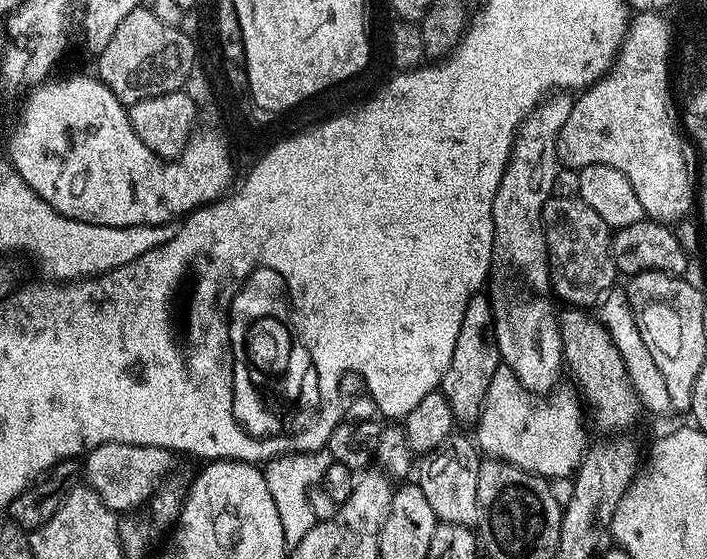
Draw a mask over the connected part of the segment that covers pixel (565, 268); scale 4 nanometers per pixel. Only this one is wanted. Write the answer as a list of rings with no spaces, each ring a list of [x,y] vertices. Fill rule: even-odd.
[[[552,196],[542,210],[542,218],[544,219],[544,244],[548,248],[548,278],[551,291],[556,291],[565,300],[565,305],[574,308],[588,310],[591,309],[591,304],[599,305],[604,297],[613,291],[615,284],[612,283],[618,279],[618,273],[612,261],[613,233],[608,224],[602,222],[602,218],[598,218],[598,213],[590,210],[590,206],[586,206],[584,200],[575,196],[570,198]]]

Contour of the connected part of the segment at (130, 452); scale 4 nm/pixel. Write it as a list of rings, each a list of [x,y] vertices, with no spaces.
[[[103,444],[89,452],[82,460],[82,476],[87,487],[102,498],[111,512],[128,514],[147,505],[165,483],[172,468],[173,453],[158,446],[134,446],[133,444]]]

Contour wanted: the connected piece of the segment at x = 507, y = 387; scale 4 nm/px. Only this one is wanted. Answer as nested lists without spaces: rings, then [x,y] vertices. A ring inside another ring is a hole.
[[[503,366],[496,368],[484,394],[480,419],[474,424],[477,449],[485,457],[512,464],[537,478],[571,477],[584,459],[589,443],[588,432],[584,429],[586,412],[581,397],[575,391],[560,391],[553,391],[547,398],[541,398],[525,390],[510,369]]]

